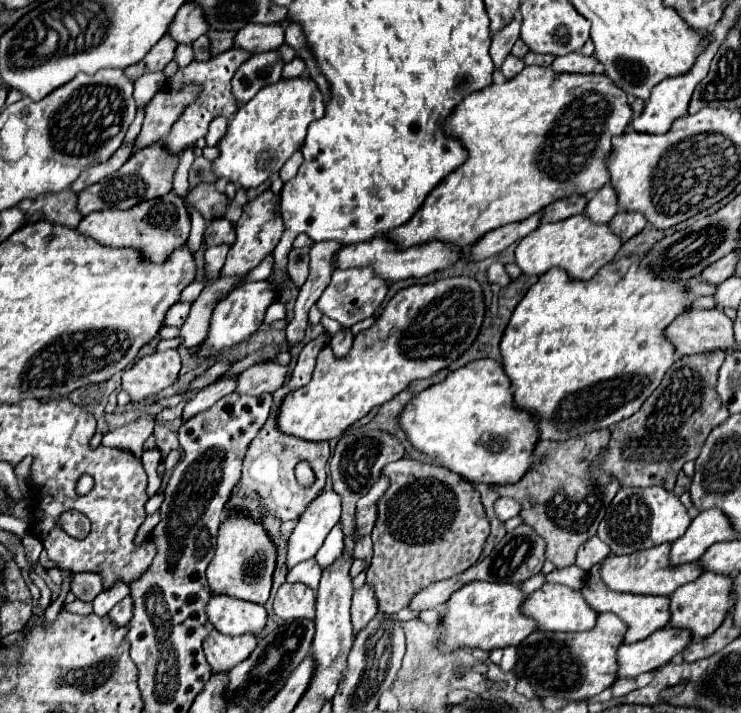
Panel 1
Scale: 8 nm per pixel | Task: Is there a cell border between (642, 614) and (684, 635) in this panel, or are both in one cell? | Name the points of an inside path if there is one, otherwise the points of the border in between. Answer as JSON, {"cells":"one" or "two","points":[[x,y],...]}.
{"cells":"two","points":[[622,642],[629,645],[639,642],[656,632],[656,630],[667,627]]}

